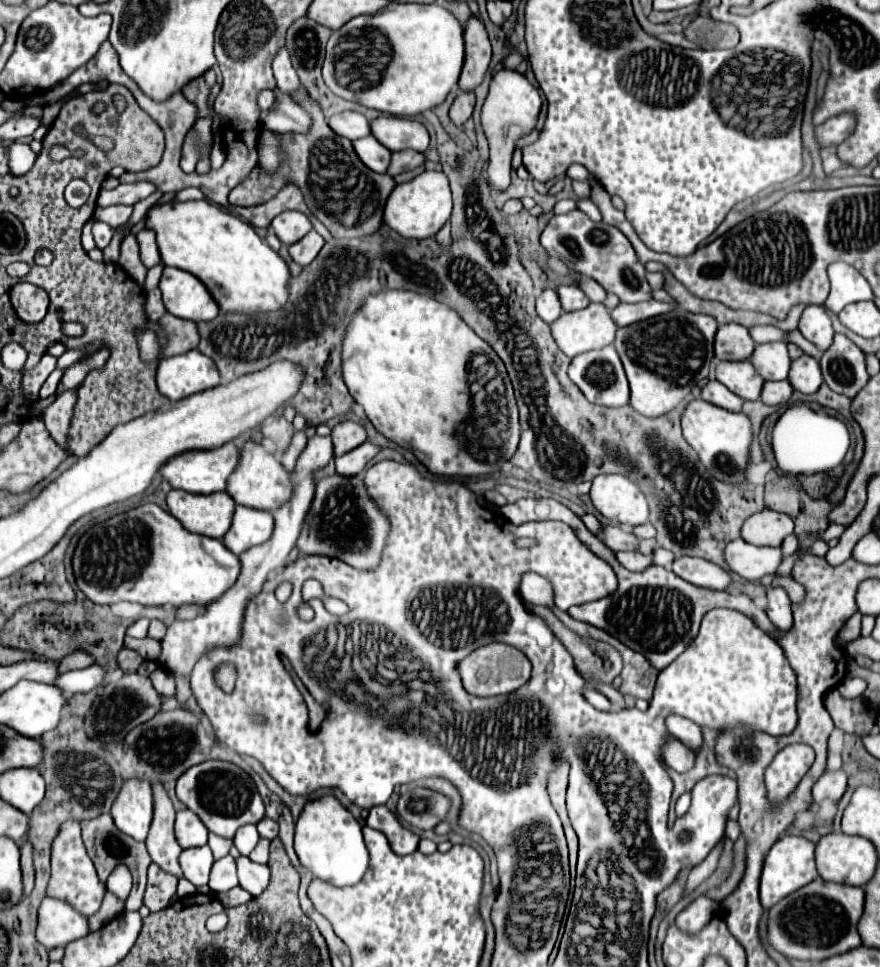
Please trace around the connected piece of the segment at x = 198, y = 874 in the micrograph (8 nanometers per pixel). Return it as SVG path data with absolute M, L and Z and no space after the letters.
M207 845L183 851L179 857L179 863L181 863L185 879L189 879L195 887L207 885L211 865L213 865L213 853Z

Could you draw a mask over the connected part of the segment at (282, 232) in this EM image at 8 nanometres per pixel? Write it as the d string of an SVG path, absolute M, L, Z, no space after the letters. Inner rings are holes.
M285 211L285 213L279 213L273 223L271 223L275 235L281 239L281 243L285 245L293 245L297 243L299 239L303 239L311 229L311 221L307 215L299 213L299 211Z

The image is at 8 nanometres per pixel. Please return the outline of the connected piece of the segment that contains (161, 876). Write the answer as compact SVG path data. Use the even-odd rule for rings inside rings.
M149 865L143 905L149 907L149 911L161 911L171 903L175 895L177 895L177 877L161 871L157 865Z

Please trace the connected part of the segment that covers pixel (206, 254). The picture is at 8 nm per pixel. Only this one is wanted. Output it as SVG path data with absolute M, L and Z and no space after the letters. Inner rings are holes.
M207 199L185 201L185 203L169 201L161 207L149 209L147 227L155 229L157 233L157 245L163 263L167 267L179 267L187 273L193 273L209 289L221 313L265 313L281 309L281 305L287 303L289 297L287 285L291 279L291 271L285 259L277 251L273 251L247 221L227 211L221 211L215 203Z

